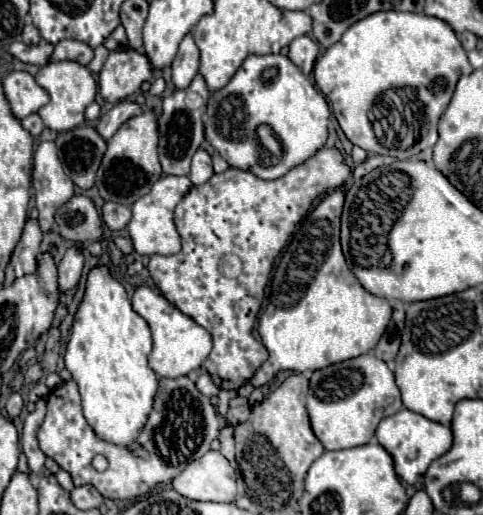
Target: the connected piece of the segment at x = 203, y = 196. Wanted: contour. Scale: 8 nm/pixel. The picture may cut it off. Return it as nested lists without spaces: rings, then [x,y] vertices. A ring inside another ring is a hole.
[[[322,147],[308,161],[290,169],[284,177],[272,181],[260,179],[250,171],[240,171],[230,167],[220,175],[212,175],[206,183],[194,185],[178,203],[174,223],[182,237],[182,251],[170,257],[150,257],[148,271],[160,293],[172,305],[176,305],[184,315],[192,317],[198,325],[210,331],[214,347],[208,359],[204,361],[204,367],[220,389],[242,387],[246,381],[252,379],[256,369],[268,359],[266,347],[254,337],[254,323],[264,299],[264,287],[270,279],[272,263],[286,245],[294,227],[312,209],[316,197],[320,199],[328,191],[340,187],[348,179],[348,175],[350,169],[344,165],[342,153],[336,147],[332,149]],[[226,255],[234,255],[240,261],[238,273],[234,269],[222,269]]]

